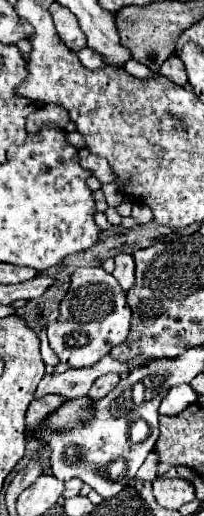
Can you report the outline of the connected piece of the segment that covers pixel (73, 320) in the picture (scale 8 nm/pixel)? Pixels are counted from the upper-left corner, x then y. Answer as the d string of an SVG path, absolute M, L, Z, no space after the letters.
M81 267L71 275L71 287L61 301L61 315L47 325L47 335L49 345L61 363L71 369L83 369L93 367L115 345L121 345L127 339L129 329L131 309L117 279L103 267Z

